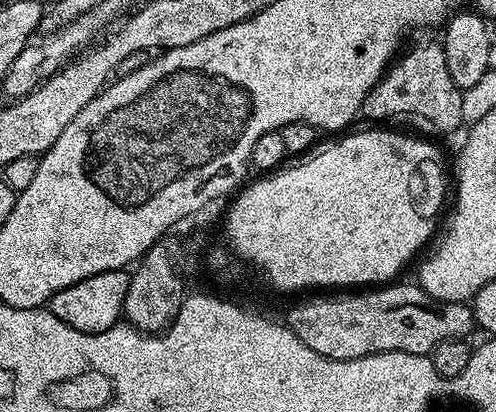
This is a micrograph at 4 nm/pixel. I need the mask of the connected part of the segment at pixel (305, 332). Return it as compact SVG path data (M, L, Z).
M382 284L365 292L342 292L339 293L342 294L339 298L314 298L311 302L302 302L290 310L290 331L305 346L312 348L312 352L334 362L347 362L384 352L408 352L429 356L436 344L444 344L444 340L465 339L470 336L466 334L476 330L473 309L466 302L441 302L439 298L430 298L422 293L422 287L417 284L394 285L398 284Z

